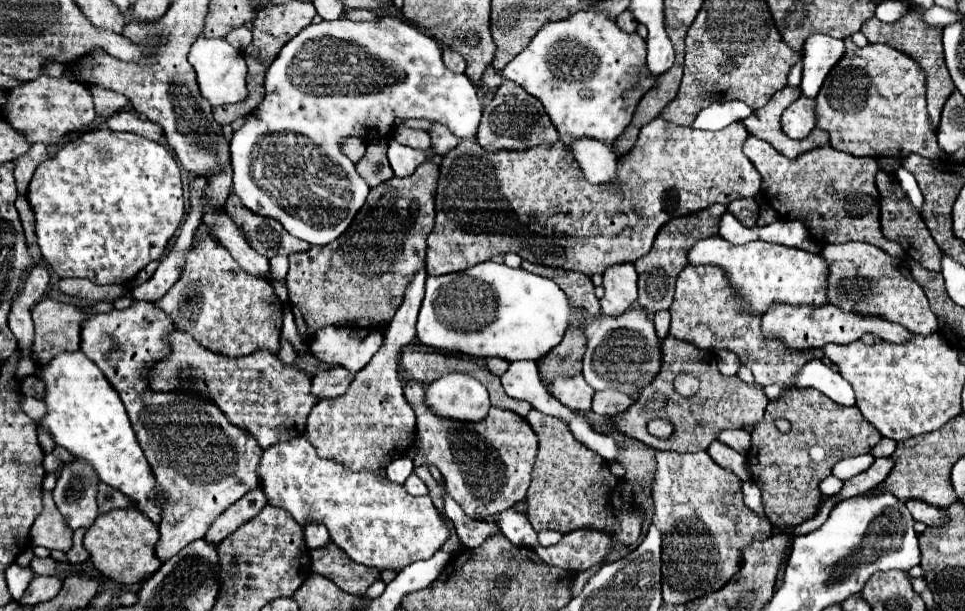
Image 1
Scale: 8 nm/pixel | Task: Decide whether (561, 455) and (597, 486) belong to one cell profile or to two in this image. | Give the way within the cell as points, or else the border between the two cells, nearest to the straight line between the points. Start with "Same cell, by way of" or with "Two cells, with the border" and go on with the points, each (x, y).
Same cell, by way of (571, 467)

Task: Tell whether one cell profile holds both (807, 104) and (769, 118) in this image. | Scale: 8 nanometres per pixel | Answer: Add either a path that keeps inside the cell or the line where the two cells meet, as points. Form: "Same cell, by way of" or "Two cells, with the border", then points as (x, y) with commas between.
Two cells, with the border (802, 96), (782, 114), (781, 127), (791, 139), (796, 140), (805, 139), (816, 127)

